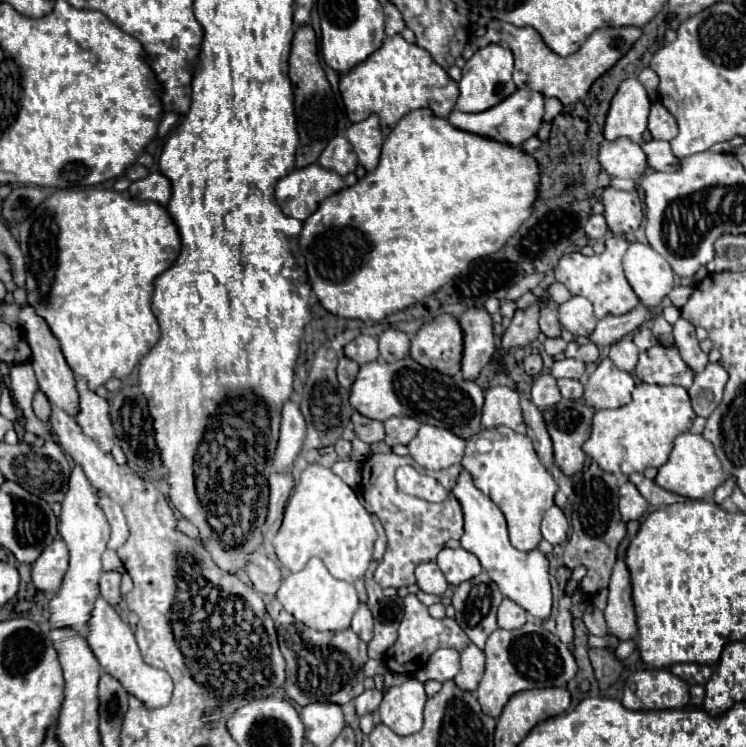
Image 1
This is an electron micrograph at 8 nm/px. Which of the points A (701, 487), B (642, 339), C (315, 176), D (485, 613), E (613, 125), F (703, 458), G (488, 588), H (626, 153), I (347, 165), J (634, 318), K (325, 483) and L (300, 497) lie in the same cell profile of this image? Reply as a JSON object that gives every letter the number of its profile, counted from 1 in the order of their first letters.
{"A":1,"B":2,"C":3,"D":4,"E":5,"F":1,"G":4,"H":6,"I":7,"J":8,"K":9,"L":9}

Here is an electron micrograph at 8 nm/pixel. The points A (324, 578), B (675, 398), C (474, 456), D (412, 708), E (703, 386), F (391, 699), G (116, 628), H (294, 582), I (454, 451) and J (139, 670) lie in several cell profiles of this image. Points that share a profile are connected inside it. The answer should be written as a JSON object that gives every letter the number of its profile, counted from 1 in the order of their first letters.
{"A":1,"B":2,"C":3,"D":4,"E":5,"F":4,"G":6,"H":1,"I":7,"J":6}

